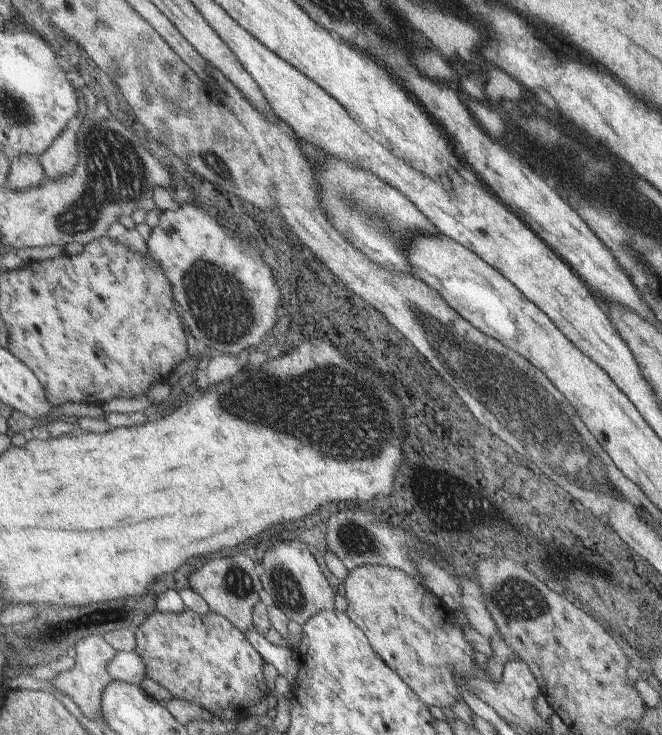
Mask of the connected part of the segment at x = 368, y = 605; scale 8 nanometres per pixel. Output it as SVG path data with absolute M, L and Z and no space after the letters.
M364 565L352 569L345 586L349 601L348 614L366 632L368 642L376 654L379 654L392 670L399 673L400 678L420 695L420 700L426 705L436 708L452 707L460 696L452 672L454 668L459 672L468 672L475 659L472 646L464 639L463 626L452 624L454 616L445 602L430 592L419 578L386 565Z

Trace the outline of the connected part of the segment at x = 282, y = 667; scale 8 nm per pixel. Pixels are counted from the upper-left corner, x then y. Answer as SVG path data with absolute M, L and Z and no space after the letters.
M248 630L245 635L252 642L252 646L264 656L264 660L272 663L279 674L285 676L293 685L293 689L298 689L300 665L292 658L292 650L285 644L276 645L270 642L262 634L257 633L256 630Z

